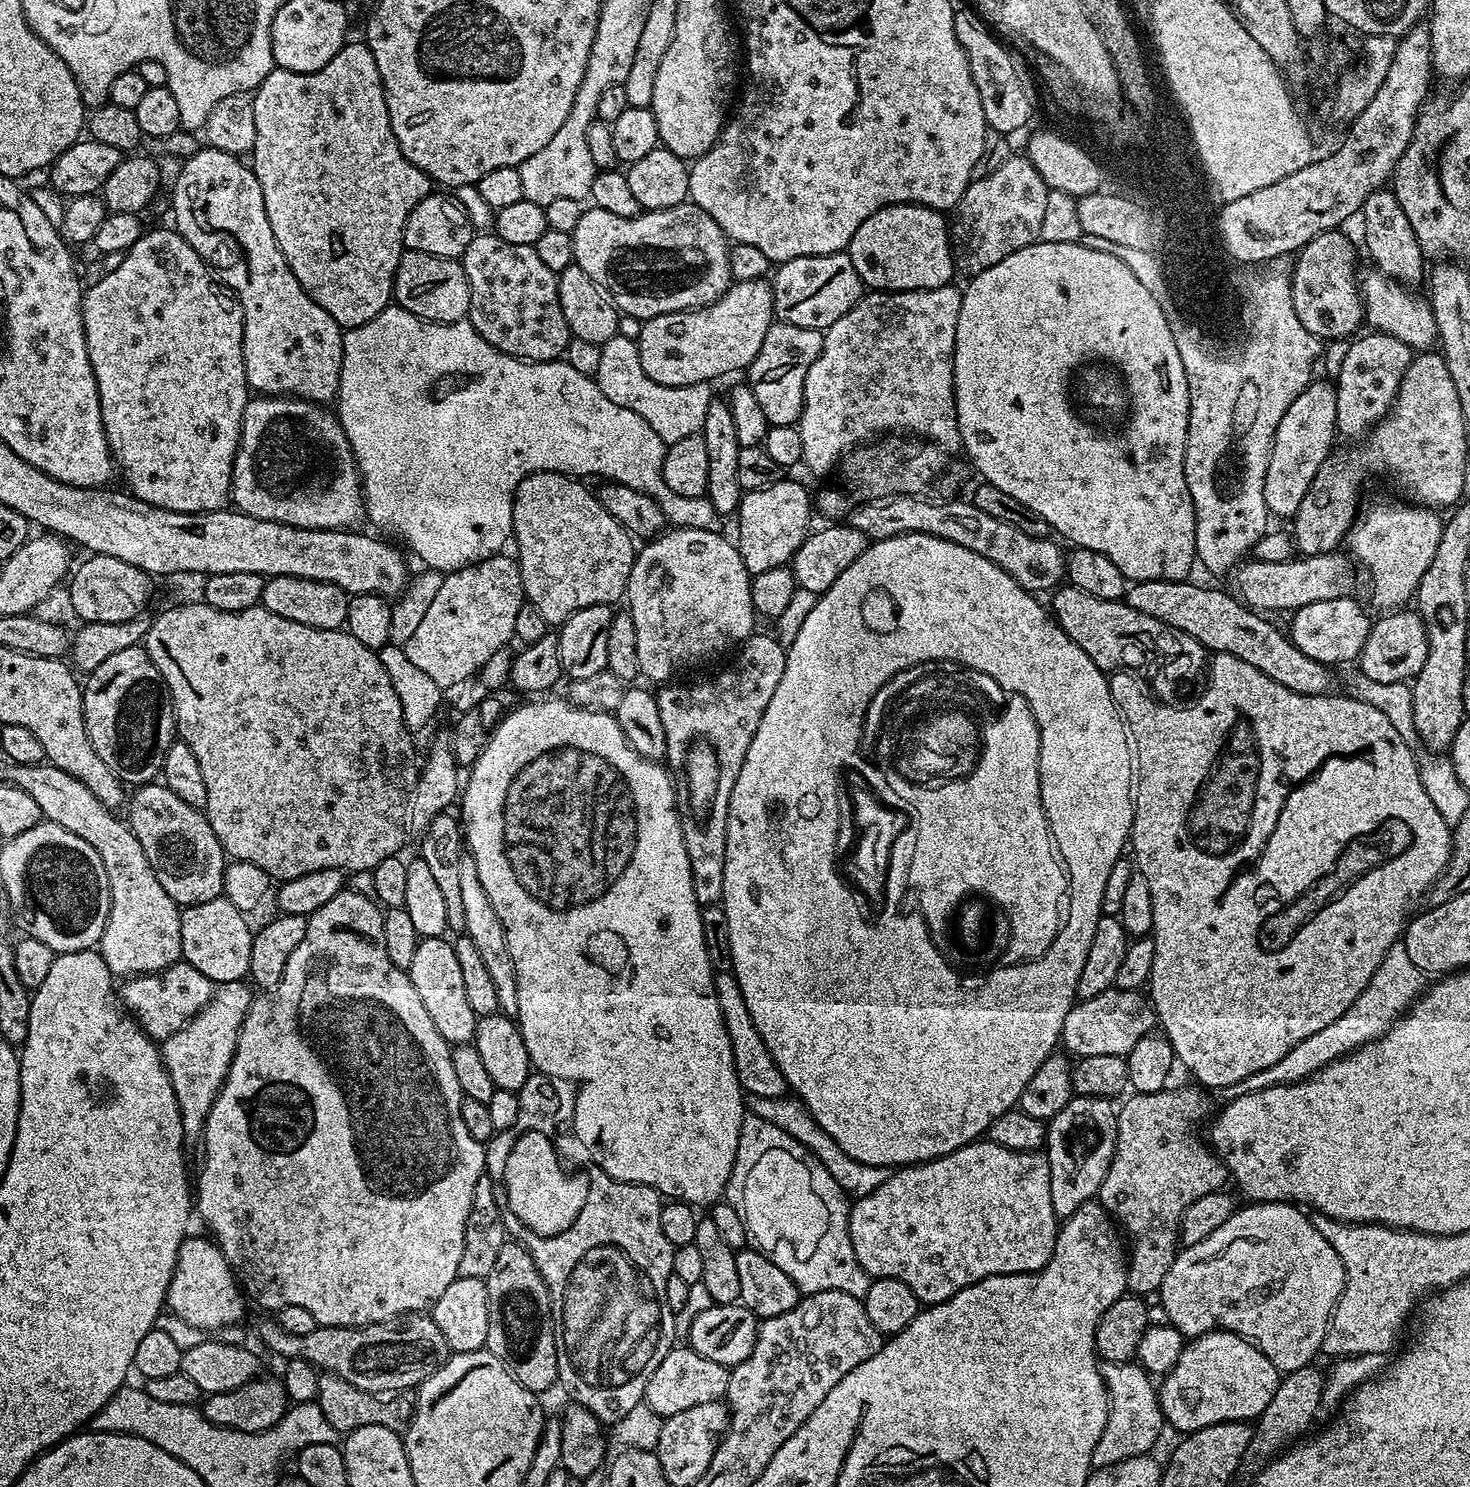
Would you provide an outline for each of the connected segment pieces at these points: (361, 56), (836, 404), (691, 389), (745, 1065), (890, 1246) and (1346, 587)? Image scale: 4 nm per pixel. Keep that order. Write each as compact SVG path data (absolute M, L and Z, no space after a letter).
M345 43L339 54L330 62L326 62L326 66L322 66L322 70L317 72L291 72L285 68L273 67L272 73L260 83L260 87L255 89L252 96L252 105L254 106L254 130L256 137L254 138L254 146L250 153L250 167L256 173L258 182L262 186L262 198L266 206L266 218L270 218L270 230L274 230L274 238L278 242L278 246L282 250L282 254L286 258L286 262L290 266L290 270L294 274L294 278L298 278L298 282L304 287L304 293L312 299L318 306L322 306L322 310L326 310L326 314L330 314L330 318L334 318L334 322L338 322L341 329L344 330L360 330L363 324L371 325L376 319L376 315L381 310L389 307L390 301L393 299L393 284L395 282L395 272L399 266L400 256L406 251L404 246L404 227L406 226L406 218L410 214L410 210L414 210L414 206L418 206L418 202L422 198L426 198L429 192L433 191L433 181L418 166L414 166L402 154L400 144L396 140L394 130L390 126L390 118L388 117L388 107L386 106L386 98L384 97L384 87L382 86L382 78L378 74L378 62L374 62L374 54L368 49L367 43L352 44Z
M952 284L917 292L872 290L838 322L823 329L820 353L806 370L802 390L798 439L803 467L824 476L856 443L881 434L921 436L948 454L961 447L954 394L954 342L961 306L961 289Z
M614 335L599 347L601 357L594 379L602 394L610 398L610 402L634 410L634 414L646 418L646 422L650 422L650 426L656 431L658 438L664 440L665 445L695 436L703 429L706 410L714 399L711 383L691 384L685 388L667 388L651 380L646 370L642 370L635 340Z
M729 970L716 972L712 981L718 994L718 1010L722 1010L722 1022L730 1038L734 1070L738 1074L741 1089L749 1097L781 1099L789 1091L788 1083L782 1070L778 1070L774 1058L770 1058L770 1050L766 1050L766 1042L762 1042L762 1034L758 1034L758 1029L754 1026L754 1018L750 1018L750 1010L746 1010L746 998L742 998L742 986L738 986L738 978Z
M981 1138L937 1160L925 1160L919 1164L904 1166L893 1171L886 1178L886 1182L882 1182L882 1186L878 1186L878 1190L874 1190L874 1194L859 1197L849 1207L848 1225L850 1226L850 1242L854 1242L854 1254L858 1254L858 1262L862 1266L862 1270L866 1270L873 1278L898 1278L898 1282L906 1282L906 1286L910 1286L910 1290L914 1290L914 1294L924 1306L946 1302L966 1286L987 1276L1041 1272L1046 1266L1046 1262L1050 1262L1058 1231L1058 1218L1054 1214L1054 1206L1050 1202L1050 1166L1047 1155L1041 1154L1039 1151L1006 1150L1006 1146L998 1146L987 1138Z
M1340 550L1317 556L1300 556L1284 562L1266 562L1252 558L1236 565L1234 592L1249 608L1261 614L1288 614L1302 606L1310 606L1310 602L1322 602L1349 595L1353 591L1352 583L1356 580L1355 571L1357 572L1357 569L1353 561Z

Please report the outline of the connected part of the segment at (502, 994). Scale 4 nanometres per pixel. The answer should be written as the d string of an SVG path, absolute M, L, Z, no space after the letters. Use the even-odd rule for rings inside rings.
M465 854L458 862L460 888L462 890L462 910L466 913L464 932L474 942L478 954L482 957L490 979L494 981L494 991L498 994L498 1006L505 1016L515 1018L518 1014L518 986L516 985L516 971L514 958L510 958L510 950L506 942L506 930L494 914L494 906L490 906L490 898L486 898L486 890L482 890L482 882L478 878L476 863L471 854Z

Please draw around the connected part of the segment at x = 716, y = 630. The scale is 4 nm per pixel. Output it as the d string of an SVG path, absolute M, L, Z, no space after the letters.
M669 527L658 536L651 537L647 541L648 544L643 549L637 551L636 561L630 570L630 578L628 579L628 590L626 593L626 611L634 618L634 634L638 634L638 666L640 667L640 676L643 679L653 680L656 686L663 685L665 682L671 681L672 676L679 670L683 664L700 664L703 660L708 660L711 656L716 656L719 652L724 652L728 647L739 645L741 642L753 635L752 628L758 623L756 611L752 608L752 599L750 598L750 590L752 589L752 576L746 570L746 566L740 557L740 550L736 547L731 539L728 540L724 534L720 532L711 532L710 530L698 530L697 528L678 528Z

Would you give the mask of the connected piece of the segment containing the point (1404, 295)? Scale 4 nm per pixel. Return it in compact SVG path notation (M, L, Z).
M1369 270L1361 275L1358 280L1360 300L1364 304L1365 325L1374 332L1381 332L1387 336L1398 338L1408 348L1413 350L1428 350L1437 343L1436 323L1434 314L1427 299L1420 296L1416 290L1409 290L1398 280L1389 280L1381 272Z

